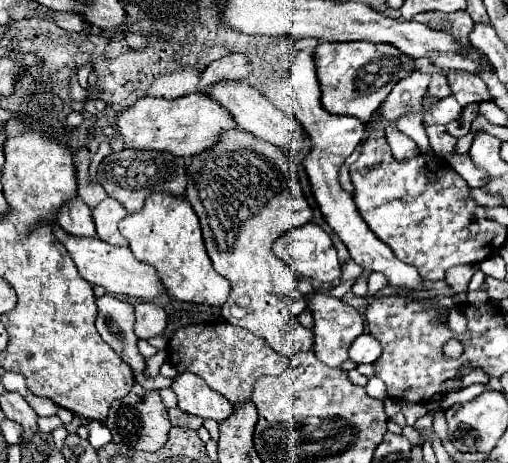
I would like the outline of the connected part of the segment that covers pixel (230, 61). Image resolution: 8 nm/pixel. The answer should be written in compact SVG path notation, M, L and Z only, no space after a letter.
M229 54L221 60L211 62L203 72L201 72L201 80L197 86L197 92L201 94L209 94L207 90L213 84L219 84L223 80L237 80L243 82L249 76L249 64L245 60L245 56L241 54Z

